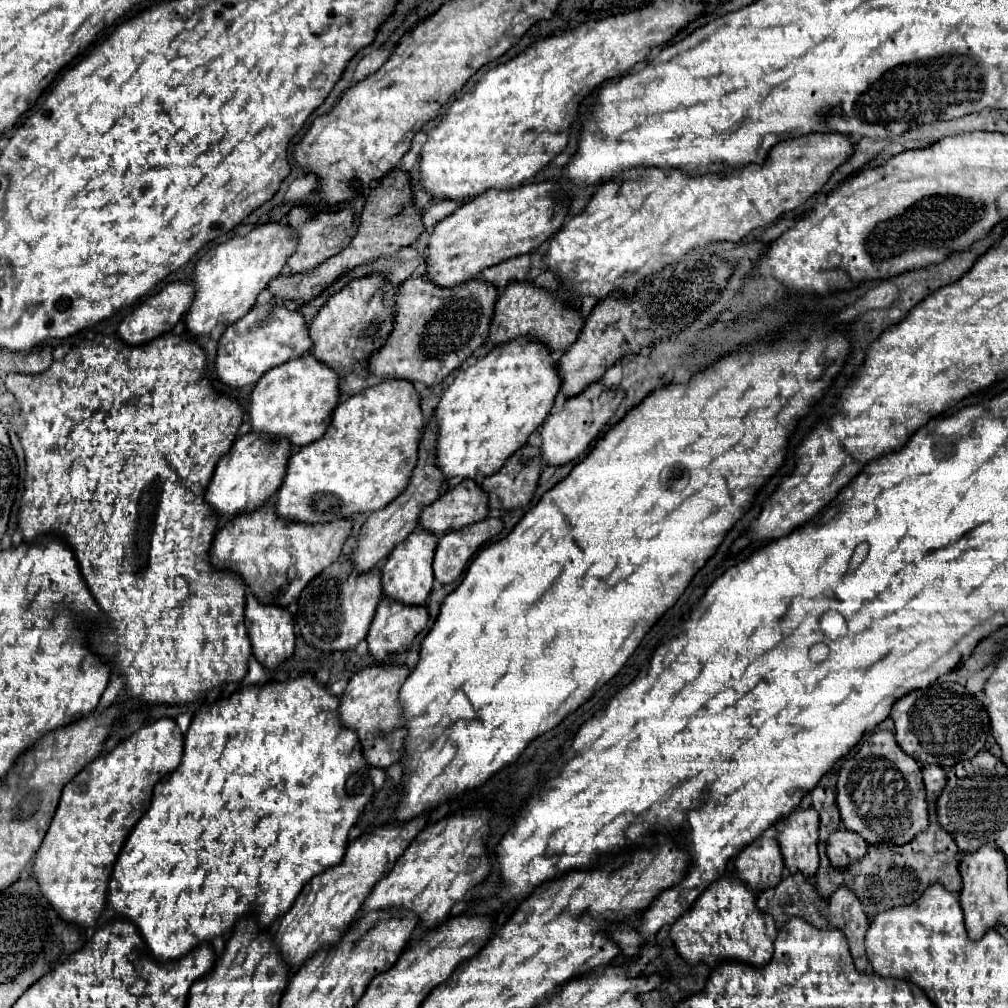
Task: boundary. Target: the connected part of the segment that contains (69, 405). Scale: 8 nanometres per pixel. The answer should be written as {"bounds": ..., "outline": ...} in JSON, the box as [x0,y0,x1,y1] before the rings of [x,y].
{"bounds":[6,332,252,704],"outline":[[[172,332],[162,334],[142,346],[128,346],[120,338],[104,338],[102,342],[82,344],[72,348],[62,360],[52,362],[42,374],[18,374],[10,372],[6,376],[6,388],[22,404],[22,416],[26,420],[20,434],[26,452],[26,482],[24,498],[18,514],[18,528],[26,542],[40,536],[60,534],[64,538],[80,564],[80,572],[96,598],[100,610],[104,612],[104,622],[92,630],[90,644],[98,654],[104,654],[112,662],[114,670],[126,678],[126,692],[132,698],[142,698],[150,704],[188,704],[198,698],[200,692],[222,686],[224,682],[240,682],[248,672],[248,658],[252,654],[248,630],[244,624],[246,606],[246,584],[232,570],[218,570],[210,562],[210,548],[218,528],[218,516],[204,500],[206,488],[212,480],[216,462],[232,448],[236,434],[244,422],[246,410],[238,400],[228,394],[218,392],[206,372],[206,352],[190,338],[176,336]]]}

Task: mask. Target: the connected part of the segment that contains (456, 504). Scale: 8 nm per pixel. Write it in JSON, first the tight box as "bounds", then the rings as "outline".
{"bounds":[420,478,488,538],"outline":[[[468,478],[448,488],[436,502],[432,502],[422,512],[420,528],[440,538],[446,532],[480,522],[486,516],[488,516],[488,494],[474,480]]]}

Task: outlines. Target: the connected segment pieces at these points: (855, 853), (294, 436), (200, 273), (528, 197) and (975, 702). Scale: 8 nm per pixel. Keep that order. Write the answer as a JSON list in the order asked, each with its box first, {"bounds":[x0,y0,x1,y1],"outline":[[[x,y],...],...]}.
[{"bounds":[826,830,868,870],"outline":[[[838,830],[828,838],[826,850],[832,866],[836,866],[838,870],[846,870],[850,862],[856,862],[866,854],[868,842],[856,832]]]},{"bounds":[248,354,340,448],"outline":[[[306,354],[272,368],[258,380],[250,394],[248,418],[254,432],[284,436],[292,442],[294,448],[302,448],[326,434],[338,402],[340,384],[336,372],[330,366],[324,366],[324,362],[312,354]]]},{"bounds":[186,222,296,334],"outline":[[[276,222],[262,224],[246,236],[230,238],[214,246],[196,264],[192,282],[196,286],[196,298],[186,314],[186,328],[200,334],[214,334],[240,320],[256,302],[256,296],[268,286],[268,282],[278,276],[296,250],[296,232],[290,226]]]},{"bounds":[426,182,564,288],"outline":[[[552,182],[524,184],[514,190],[488,190],[434,226],[426,248],[426,264],[430,264],[426,276],[438,286],[452,288],[476,278],[484,268],[528,254],[564,226],[562,220],[554,220],[562,214],[560,210],[562,206],[554,198]]]},{"bounds":[890,682,990,768],"outline":[[[938,682],[924,690],[908,692],[892,706],[890,718],[896,726],[896,742],[908,756],[920,764],[938,764],[942,768],[974,758],[990,734],[990,718],[982,702],[956,682]]]}]

